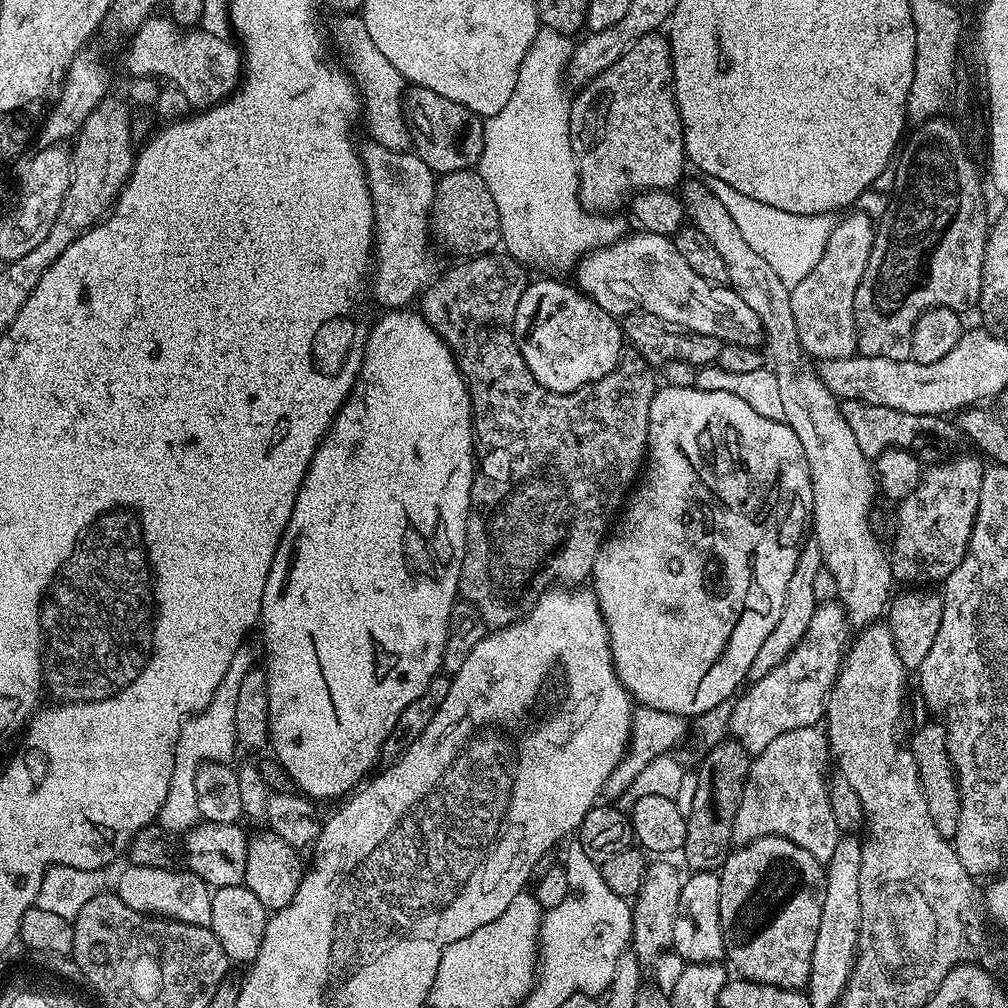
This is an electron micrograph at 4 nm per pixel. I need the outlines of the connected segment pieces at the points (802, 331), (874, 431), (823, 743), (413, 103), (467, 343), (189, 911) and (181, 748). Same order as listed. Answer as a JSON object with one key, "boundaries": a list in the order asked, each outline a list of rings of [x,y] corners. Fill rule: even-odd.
{"boundaries":[[[[855,212],[848,214],[853,214],[853,216],[848,216],[845,220],[837,219],[833,223],[832,233],[826,242],[826,250],[822,254],[818,266],[814,266],[814,270],[810,270],[810,274],[806,274],[806,278],[802,278],[802,282],[798,282],[798,286],[792,288],[790,306],[794,306],[794,322],[798,322],[800,345],[803,346],[805,353],[809,357],[817,356],[817,361],[820,362],[854,356],[858,352],[856,347],[854,298],[858,294],[858,286],[862,282],[862,274],[866,274],[866,266],[870,262],[877,225],[874,220],[872,224],[871,218],[866,213]]],[[[840,400],[840,409],[862,454],[870,458],[877,458],[891,448],[903,448],[915,454],[922,453],[924,448],[922,456],[925,461],[939,462],[951,457],[957,451],[956,443],[962,440],[959,427],[944,416],[906,414],[902,410],[890,410],[890,406],[874,406],[861,400]]],[[[816,726],[786,730],[770,746],[755,753],[734,818],[733,841],[742,845],[763,836],[781,836],[802,846],[802,850],[810,850],[822,862],[834,858],[834,846],[838,846],[842,833],[834,822],[834,810],[830,810],[829,781],[826,776],[824,780],[827,760],[828,737]]],[[[412,86],[404,94],[404,115],[411,147],[432,172],[443,174],[479,165],[484,149],[484,120],[466,106],[458,106],[458,102],[450,102],[450,98],[442,98],[442,94],[434,94],[429,88]]],[[[506,252],[469,257],[458,263],[460,264],[452,267],[448,272],[443,271],[435,283],[421,295],[420,313],[440,338],[447,342],[468,384],[468,392],[472,396],[476,476],[472,479],[470,490],[470,506],[466,522],[466,550],[460,567],[459,595],[480,611],[489,629],[495,630],[509,628],[516,621],[523,620],[539,600],[541,592],[547,592],[557,582],[564,586],[580,586],[591,577],[592,567],[598,558],[600,547],[613,527],[614,517],[621,511],[626,497],[632,491],[646,463],[650,402],[654,402],[654,394],[658,391],[658,383],[656,384],[658,372],[653,365],[646,362],[646,358],[642,358],[632,350],[621,356],[620,364],[614,371],[606,374],[606,378],[598,378],[598,382],[587,384],[573,392],[552,392],[548,388],[543,388],[538,378],[530,374],[530,366],[526,366],[513,334],[514,316],[517,313],[518,302],[521,301],[522,294],[525,293],[530,282],[529,277],[526,278],[525,265],[517,257]]],[[[137,864],[125,867],[125,872],[121,874],[120,881],[115,881],[114,891],[117,896],[130,906],[130,910],[138,910],[143,916],[158,916],[165,920],[177,920],[190,926],[210,925],[210,906],[212,905],[213,889],[208,886],[206,881],[198,877],[189,870],[179,872],[179,867],[155,868],[154,866],[138,866]]],[[[245,646],[236,651],[234,662],[230,662],[230,670],[226,670],[218,690],[214,690],[214,698],[210,698],[207,709],[187,721],[186,728],[189,733],[191,731],[208,733],[204,737],[185,735],[176,745],[179,763],[177,763],[172,775],[170,791],[166,794],[166,802],[164,803],[165,807],[160,811],[158,817],[159,823],[163,824],[167,832],[187,834],[201,823],[200,812],[196,809],[198,789],[195,785],[200,765],[209,762],[231,761],[231,756],[238,752],[236,731],[234,730],[234,705],[238,702],[238,686],[242,682],[242,678],[246,678],[246,674],[254,667],[250,648]],[[203,748],[204,752],[200,752]]]]}

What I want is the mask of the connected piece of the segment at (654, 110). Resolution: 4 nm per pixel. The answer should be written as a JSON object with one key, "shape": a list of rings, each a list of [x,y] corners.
{"shape":[[[653,34],[638,38],[614,66],[602,70],[598,78],[571,97],[570,146],[580,175],[580,205],[589,212],[607,213],[611,204],[620,204],[624,199],[625,203],[637,192],[647,192],[650,188],[672,190],[685,179],[684,127],[671,86],[672,51],[667,35]]]}

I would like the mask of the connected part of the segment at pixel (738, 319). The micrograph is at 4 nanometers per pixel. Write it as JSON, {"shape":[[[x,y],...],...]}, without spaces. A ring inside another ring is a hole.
{"shape":[[[636,230],[633,236],[625,235],[615,244],[595,248],[581,258],[574,271],[575,287],[611,316],[623,318],[632,312],[649,312],[669,326],[706,334],[724,344],[760,348],[765,343],[758,314],[738,298],[731,286],[711,284],[702,274],[694,274],[667,236]]]}

